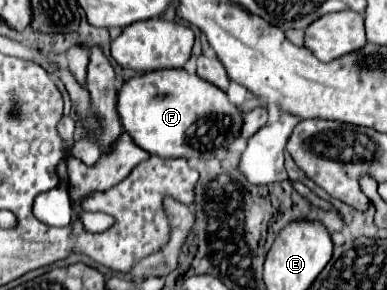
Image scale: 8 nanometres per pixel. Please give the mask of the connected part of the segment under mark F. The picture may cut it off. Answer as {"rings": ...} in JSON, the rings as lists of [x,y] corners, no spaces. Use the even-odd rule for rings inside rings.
{"rings":[[[154,70],[130,78],[118,92],[118,112],[132,140],[162,158],[210,158],[240,138],[240,130],[228,126],[228,120],[242,116],[242,110],[230,104],[224,90],[186,70]]]}

